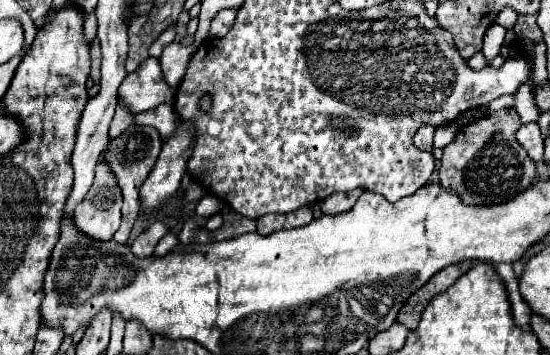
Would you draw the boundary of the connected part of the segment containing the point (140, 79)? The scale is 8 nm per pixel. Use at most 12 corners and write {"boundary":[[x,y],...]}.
{"boundary":[[144,60],[124,78],[120,104],[132,114],[174,100],[160,62]]}

